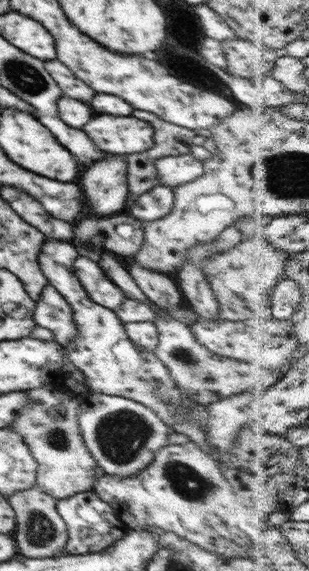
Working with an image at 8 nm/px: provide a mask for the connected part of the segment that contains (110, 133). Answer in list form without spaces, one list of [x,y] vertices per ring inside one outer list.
[[[101,114],[83,126],[93,144],[111,154],[133,154],[153,146],[153,128],[133,116]]]

